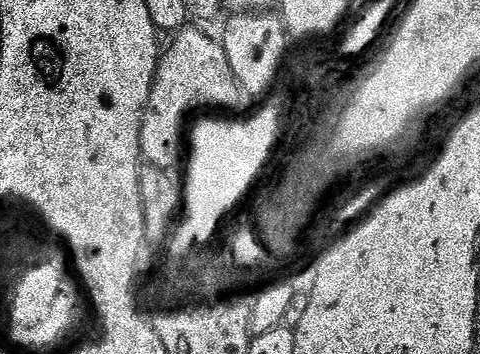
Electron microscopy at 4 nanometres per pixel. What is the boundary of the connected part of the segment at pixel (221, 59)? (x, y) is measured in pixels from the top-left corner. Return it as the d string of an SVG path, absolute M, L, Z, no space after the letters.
M185 26L172 37L173 40L162 51L161 59L157 62L157 73L153 79L153 85L151 86L151 94L149 95L149 101L145 107L145 113L143 114L143 122L141 123L141 159L146 164L153 164L156 167L173 170L177 163L182 163L183 154L181 158L181 131L185 128L185 119L189 116L189 111L197 112L200 108L226 108L229 112L237 112L240 108L245 108L248 104L251 104L251 98L243 90L243 86L239 82L239 78L235 78L235 70L231 70L231 62L227 62L227 54L225 53L225 45L220 39L212 40L205 32L200 32L197 28L191 28L192 26Z

